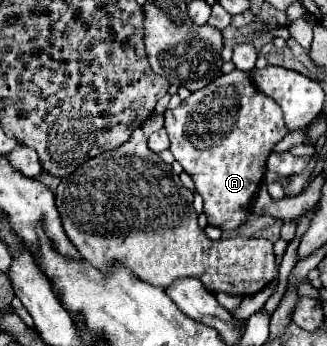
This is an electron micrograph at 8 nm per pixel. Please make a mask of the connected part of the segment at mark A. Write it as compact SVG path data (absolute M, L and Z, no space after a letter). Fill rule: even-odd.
M234 69L228 75L222 75L208 83L204 89L192 93L174 111L166 111L164 117L164 127L170 135L170 151L184 167L184 171L192 177L196 191L202 195L208 225L220 227L222 231L238 229L246 221L254 195L264 179L268 155L272 153L274 145L288 133L288 129L284 127L282 109L278 107L278 103L274 103L274 99L256 91L248 73Z

